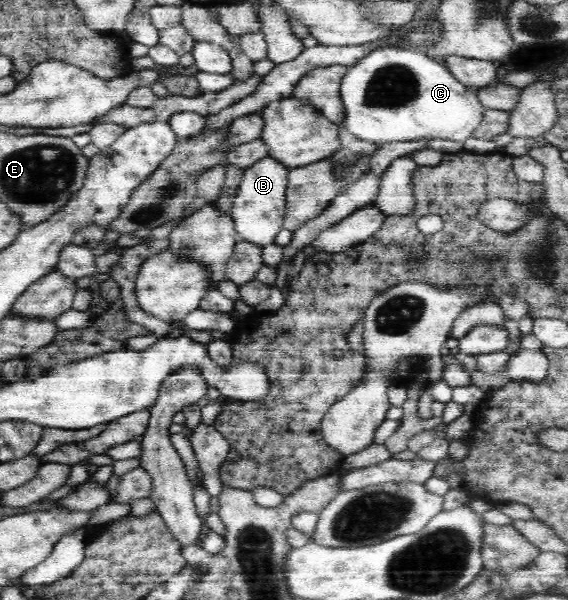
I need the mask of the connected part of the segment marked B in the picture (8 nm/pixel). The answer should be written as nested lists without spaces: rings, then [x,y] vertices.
[[[266,156],[246,169],[233,197],[231,208],[235,221],[236,242],[251,242],[262,247],[274,244],[276,234],[283,228],[286,210],[287,182],[291,170],[276,157]]]

